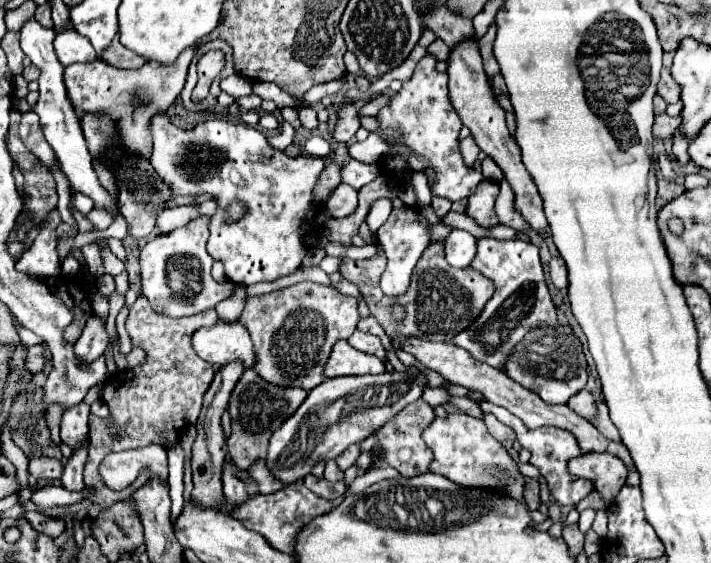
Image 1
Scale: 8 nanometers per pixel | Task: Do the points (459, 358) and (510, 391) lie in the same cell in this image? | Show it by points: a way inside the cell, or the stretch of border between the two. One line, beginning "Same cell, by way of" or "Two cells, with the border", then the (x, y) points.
Same cell, by way of (478, 381)

